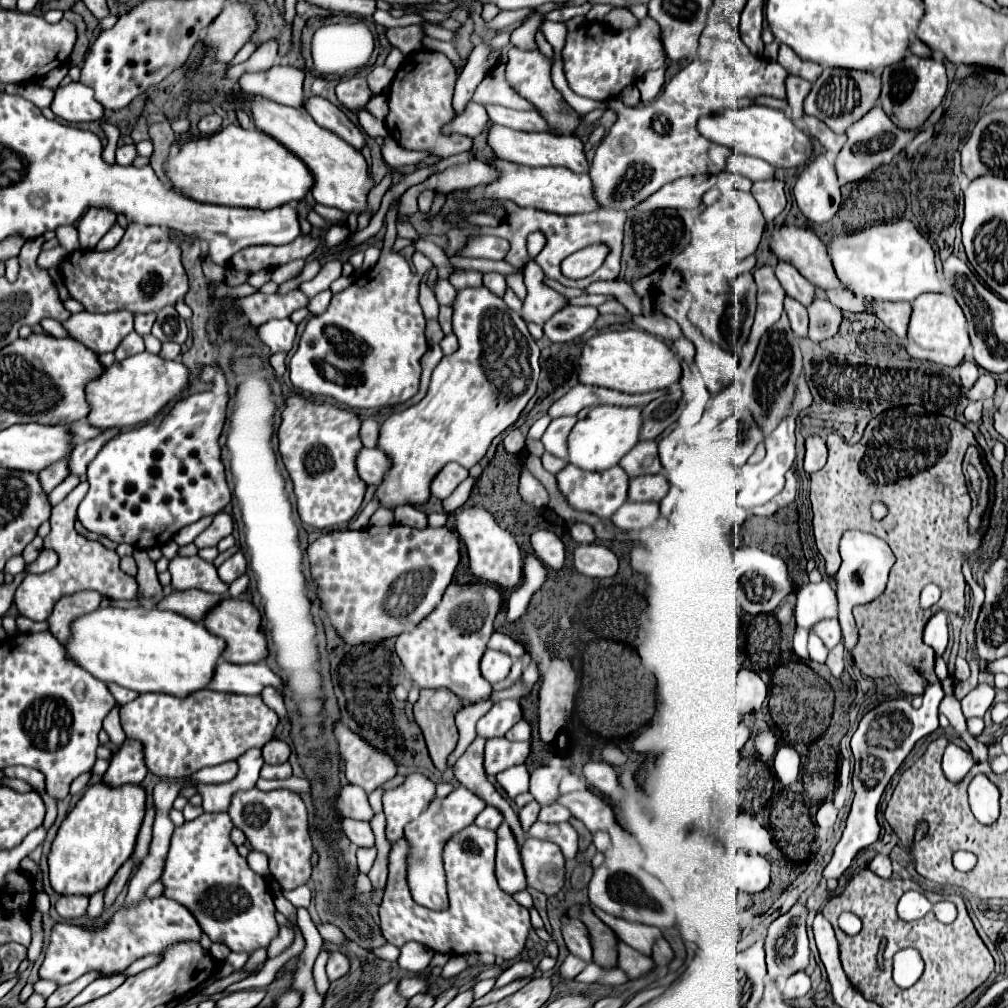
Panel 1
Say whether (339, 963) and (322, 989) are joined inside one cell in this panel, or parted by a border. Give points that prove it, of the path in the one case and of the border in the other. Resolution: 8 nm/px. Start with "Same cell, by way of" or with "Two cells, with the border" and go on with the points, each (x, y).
Two cells, with the border (330, 951), (329, 960), (327, 960), (326, 970), (327, 976), (331, 982)

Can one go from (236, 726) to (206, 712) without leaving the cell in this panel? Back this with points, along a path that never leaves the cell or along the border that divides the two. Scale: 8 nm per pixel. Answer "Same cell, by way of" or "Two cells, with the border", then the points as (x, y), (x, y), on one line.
Same cell, by way of (218, 722)

